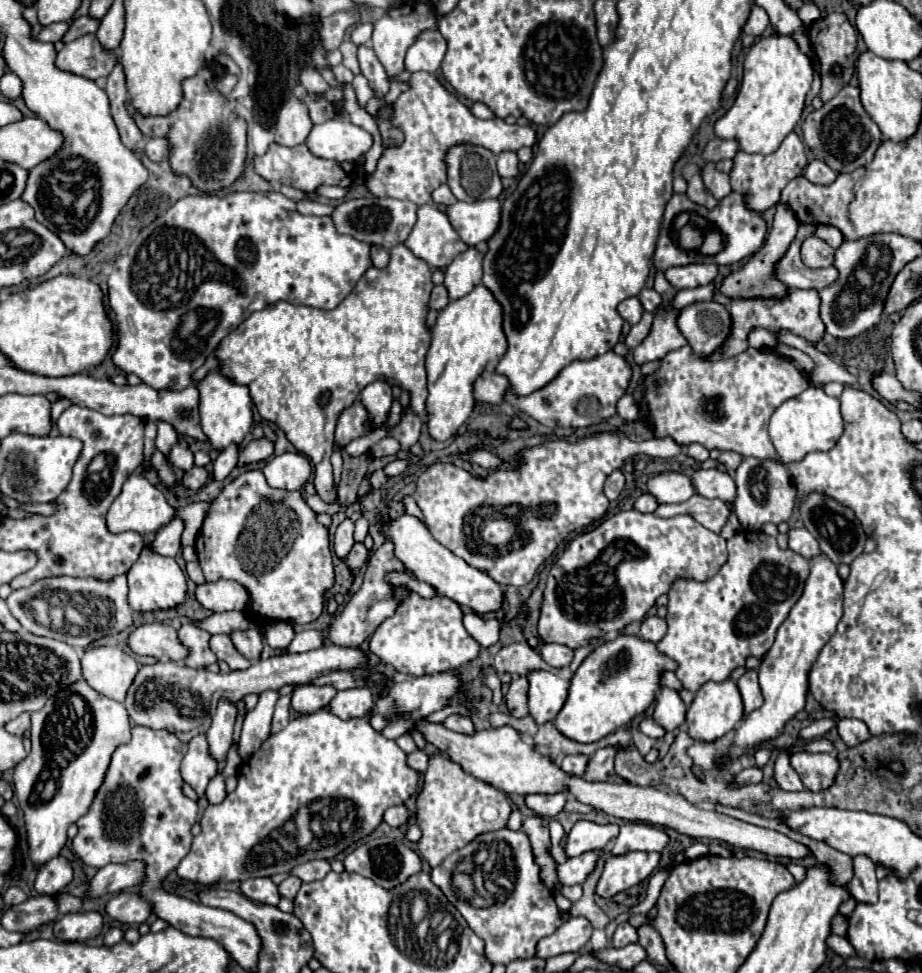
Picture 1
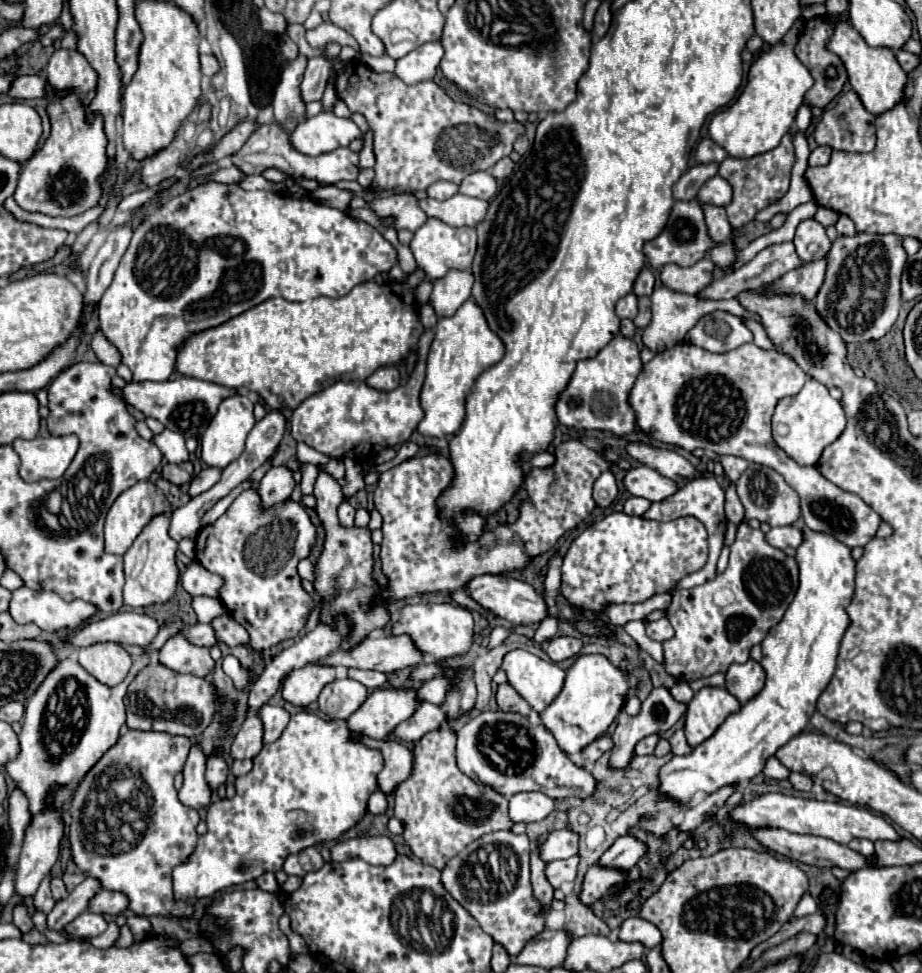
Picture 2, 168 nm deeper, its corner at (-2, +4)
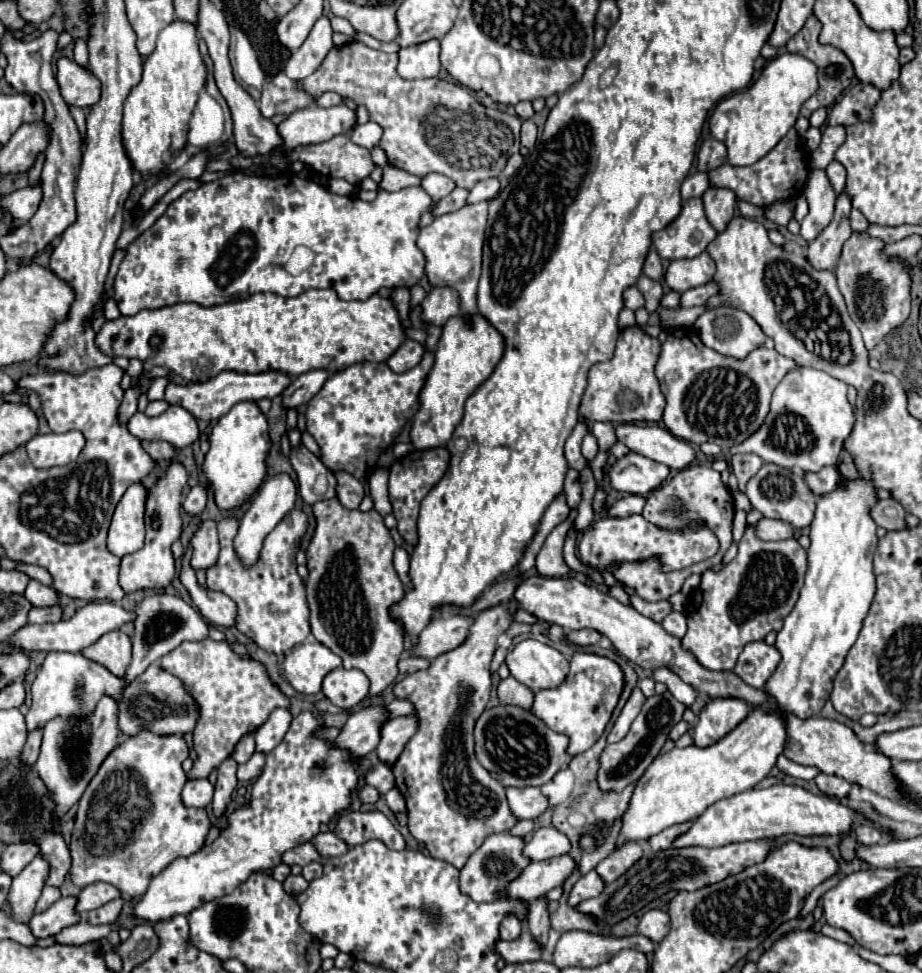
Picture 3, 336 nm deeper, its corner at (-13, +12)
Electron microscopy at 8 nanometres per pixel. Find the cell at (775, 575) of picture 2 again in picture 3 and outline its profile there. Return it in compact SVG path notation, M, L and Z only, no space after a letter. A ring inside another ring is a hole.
M745 530L737 556L719 572L707 570L689 604L689 630L683 646L709 670L733 670L745 644L763 640L765 632L781 630L783 616L793 610L807 570L807 552L795 538L761 542Z

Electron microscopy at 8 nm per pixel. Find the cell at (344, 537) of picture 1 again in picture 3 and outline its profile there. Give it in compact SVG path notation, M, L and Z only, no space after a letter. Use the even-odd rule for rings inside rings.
M335 474L337 478L337 498L345 508L359 508L363 500L363 482L351 474Z

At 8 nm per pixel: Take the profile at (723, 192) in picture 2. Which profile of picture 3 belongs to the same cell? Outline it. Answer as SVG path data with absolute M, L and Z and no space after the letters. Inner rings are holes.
M709 188L703 194L705 216L717 232L723 232L727 228L727 224L733 220L735 200L737 200L737 196L731 190L713 190L713 188Z

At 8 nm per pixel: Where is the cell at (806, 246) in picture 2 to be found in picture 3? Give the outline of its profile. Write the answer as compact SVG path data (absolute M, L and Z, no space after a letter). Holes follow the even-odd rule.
M819 168L809 170L807 182L805 182L805 198L809 202L809 214L801 220L801 238L811 242L831 222L833 202L837 200L825 170L819 170Z

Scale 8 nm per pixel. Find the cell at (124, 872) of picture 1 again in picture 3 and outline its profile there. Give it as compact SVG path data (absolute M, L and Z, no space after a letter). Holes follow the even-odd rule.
M61 898L57 900L47 912L43 914L33 914L29 920L29 928L35 938L47 938L59 934L63 928L73 926L79 922L79 914L73 910L77 904L75 898Z

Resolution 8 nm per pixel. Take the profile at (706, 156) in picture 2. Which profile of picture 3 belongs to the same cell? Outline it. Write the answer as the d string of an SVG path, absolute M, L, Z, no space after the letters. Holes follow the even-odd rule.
M715 138L703 140L699 154L697 154L697 170L711 172L725 162L725 144L717 142Z

